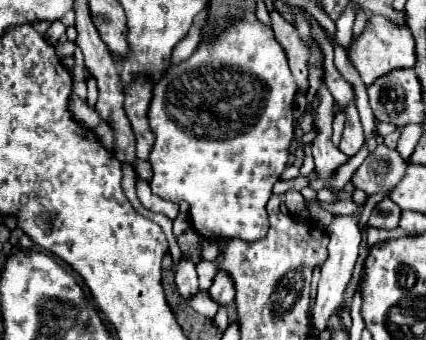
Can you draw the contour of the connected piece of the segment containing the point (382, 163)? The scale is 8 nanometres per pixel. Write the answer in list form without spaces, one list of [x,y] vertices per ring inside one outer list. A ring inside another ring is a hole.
[[[378,145],[356,169],[356,173],[352,175],[352,183],[356,189],[362,189],[368,195],[392,191],[404,175],[404,169],[406,163],[398,151],[392,151],[386,145]]]

